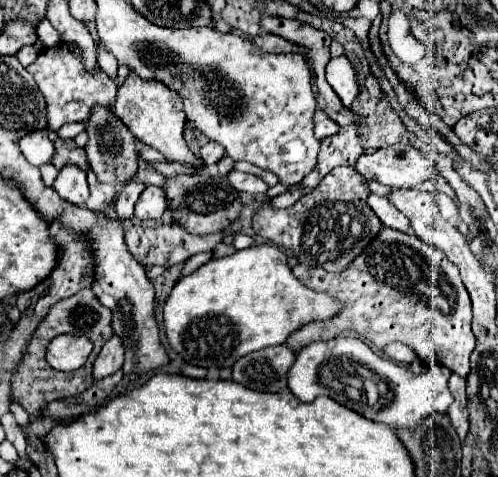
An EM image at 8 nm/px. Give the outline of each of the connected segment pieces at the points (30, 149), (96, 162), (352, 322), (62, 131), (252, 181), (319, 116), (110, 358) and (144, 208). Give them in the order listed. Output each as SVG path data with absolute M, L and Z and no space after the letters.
M46 129L24 135L20 139L20 149L22 149L24 157L28 159L28 163L32 163L36 167L52 163L54 143L48 139L48 131Z
M96 107L92 117L86 121L86 131L90 141L86 145L86 153L90 159L90 167L102 183L128 183L134 179L138 171L138 153L134 135L122 125L122 121L104 107Z
M382 227L364 253L340 273L328 273L296 265L292 273L310 289L328 293L342 303L342 311L326 321L312 321L288 337L286 345L292 351L300 351L312 341L328 341L342 331L356 331L376 347L386 347L392 341L400 341L416 351L426 363L438 363L452 373L466 377L468 361L474 349L472 337L472 301L460 279L458 267L448 261L444 251L436 245L422 241L416 235L402 233L398 229Z
M68 123L58 129L58 135L64 139L74 139L80 131L84 131L84 123Z
M230 171L228 173L228 181L230 185L238 191L238 193L252 193L252 195L258 195L258 193L266 193L268 185L256 177L256 175L248 175L248 173L242 173L242 171Z
M320 109L316 111L316 117L314 117L314 133L316 133L318 139L330 137L330 135L334 135L338 129L340 129L340 127L338 127L336 123L332 123L330 117L328 117L324 111L320 111Z
M112 335L112 339L108 339L102 347L102 351L96 357L94 363L94 379L104 379L108 375L112 375L114 371L118 371L124 363L124 345L120 341L118 335Z
M148 185L136 201L134 217L138 217L140 221L148 221L148 219L158 221L164 215L164 211L166 211L164 189L156 185Z

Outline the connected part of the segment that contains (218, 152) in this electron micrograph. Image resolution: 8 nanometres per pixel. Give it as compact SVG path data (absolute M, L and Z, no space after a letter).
M208 141L204 147L200 147L200 159L202 159L206 165L214 165L222 155L224 155L224 149L222 149L218 143Z

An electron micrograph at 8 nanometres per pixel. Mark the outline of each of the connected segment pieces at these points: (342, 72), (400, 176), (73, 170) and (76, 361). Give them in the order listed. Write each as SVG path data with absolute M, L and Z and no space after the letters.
M344 55L330 59L330 63L326 65L326 73L330 73L330 85L334 93L340 97L342 105L350 107L350 103L358 95L356 71L352 69L352 63Z
M406 143L378 149L372 155L360 155L354 169L366 181L378 181L390 189L414 187L436 173L434 165Z
M68 165L64 169L60 169L54 185L52 185L58 195L74 205L84 205L86 199L90 197L90 189L86 183L86 171L82 171L76 165Z
M60 335L48 345L48 363L58 371L74 371L82 367L92 351L92 341L86 337Z

